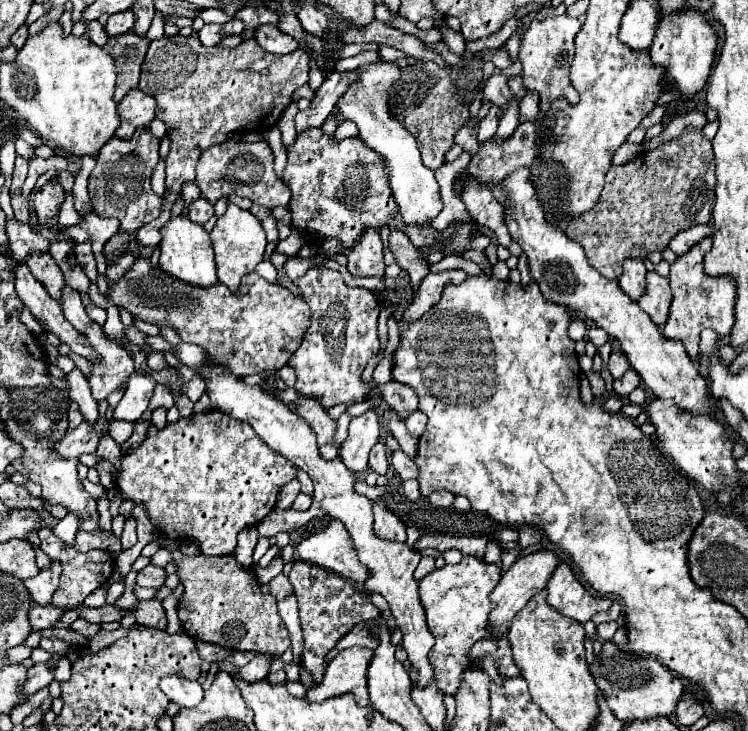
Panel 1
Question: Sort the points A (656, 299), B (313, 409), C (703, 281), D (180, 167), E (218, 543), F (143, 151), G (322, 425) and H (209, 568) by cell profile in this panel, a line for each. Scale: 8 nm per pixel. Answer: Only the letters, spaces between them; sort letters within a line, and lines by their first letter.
A
B G
C
D
E
F
H

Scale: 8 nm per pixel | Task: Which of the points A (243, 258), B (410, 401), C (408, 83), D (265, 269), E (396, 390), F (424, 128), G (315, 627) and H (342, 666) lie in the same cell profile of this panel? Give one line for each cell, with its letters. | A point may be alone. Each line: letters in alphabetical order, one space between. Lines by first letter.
A
B E
C F
D
G
H

